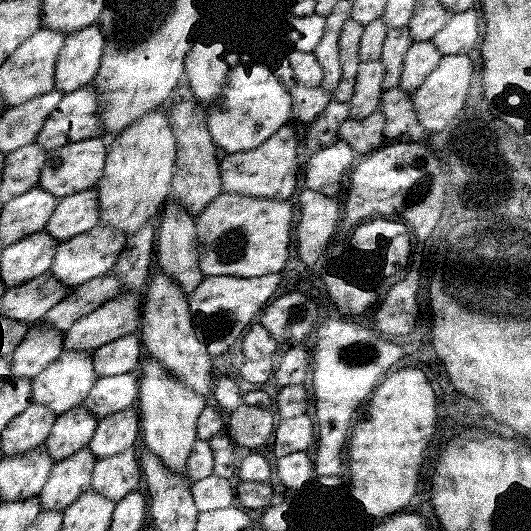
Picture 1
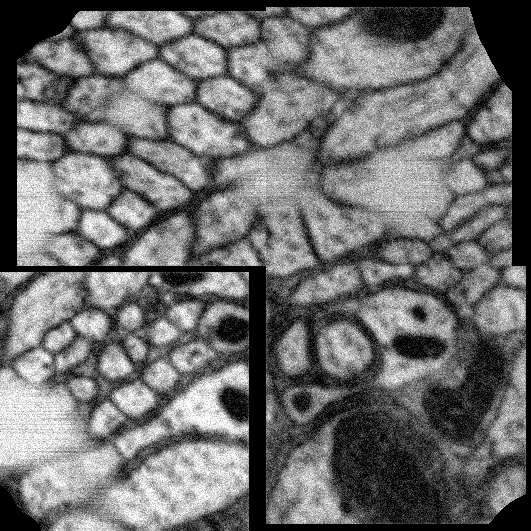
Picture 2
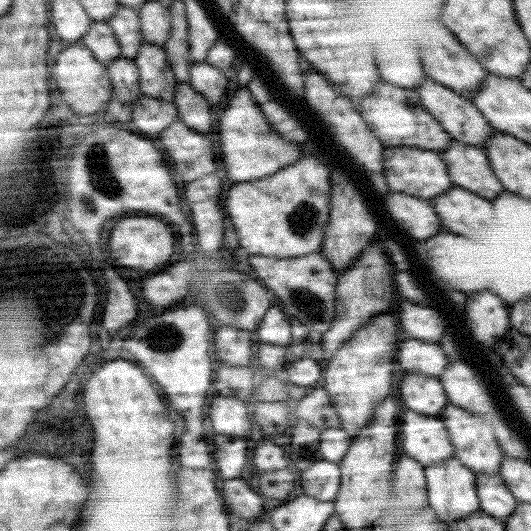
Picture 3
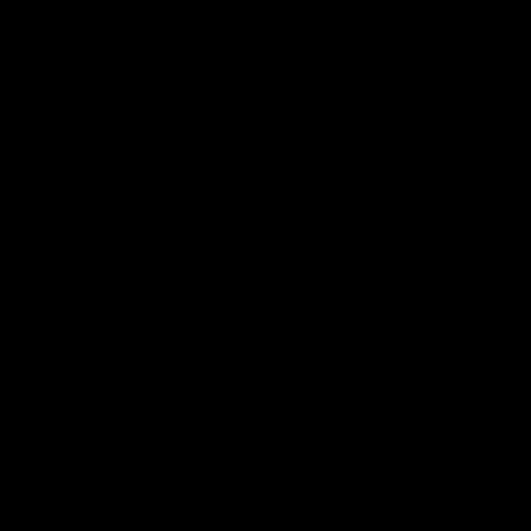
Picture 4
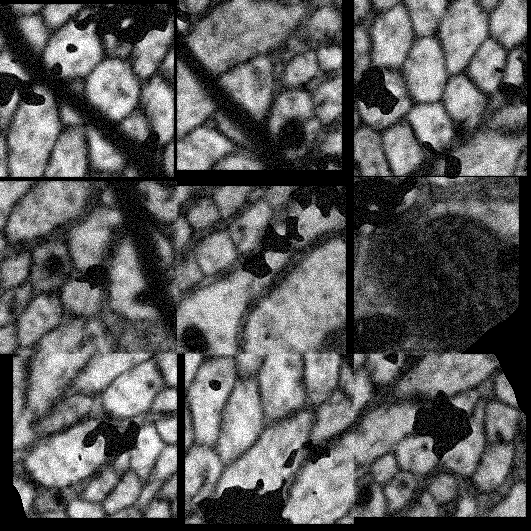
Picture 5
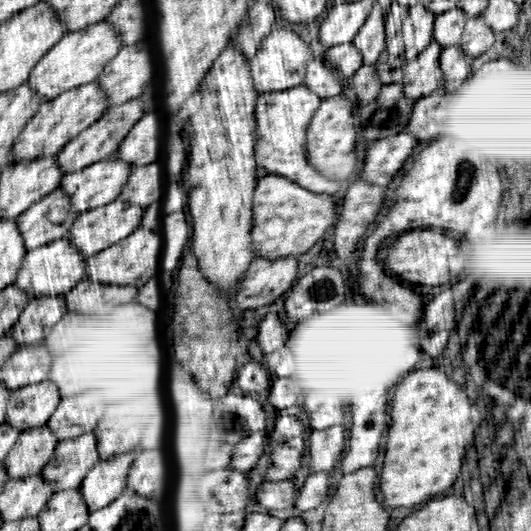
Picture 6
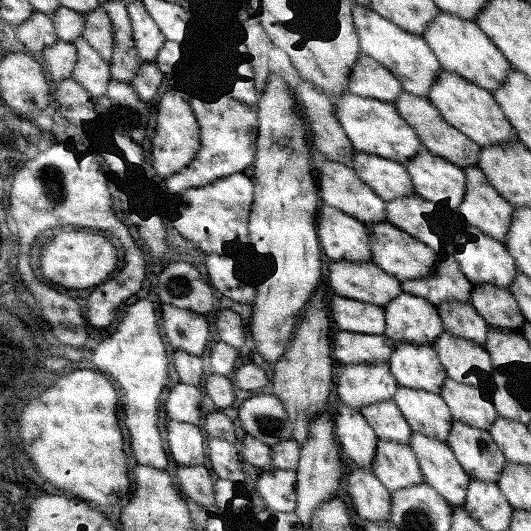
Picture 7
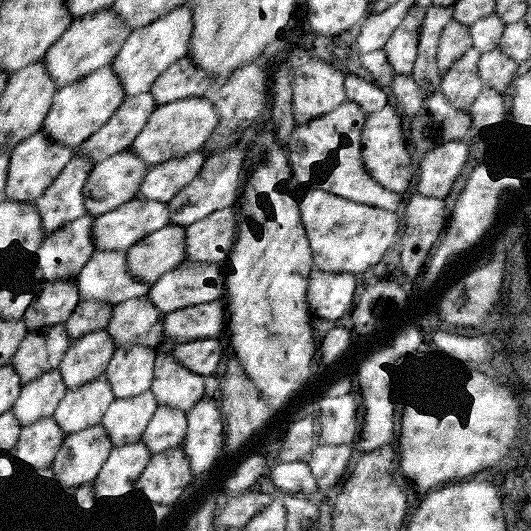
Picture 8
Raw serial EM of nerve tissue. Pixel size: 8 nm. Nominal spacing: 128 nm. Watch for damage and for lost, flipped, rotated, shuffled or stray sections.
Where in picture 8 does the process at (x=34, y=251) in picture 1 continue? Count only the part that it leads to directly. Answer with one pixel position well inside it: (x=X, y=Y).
(x=117, y=231)

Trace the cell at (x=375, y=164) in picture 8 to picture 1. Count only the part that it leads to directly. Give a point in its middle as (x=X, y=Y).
(x=269, y=172)

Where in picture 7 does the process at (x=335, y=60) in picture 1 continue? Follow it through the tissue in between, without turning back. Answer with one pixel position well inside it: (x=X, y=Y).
(x=150, y=38)

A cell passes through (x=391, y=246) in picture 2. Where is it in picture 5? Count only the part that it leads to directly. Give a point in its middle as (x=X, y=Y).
(x=51, y=264)

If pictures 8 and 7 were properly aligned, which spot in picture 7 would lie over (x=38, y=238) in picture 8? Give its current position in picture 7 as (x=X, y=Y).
(x=501, y=230)

